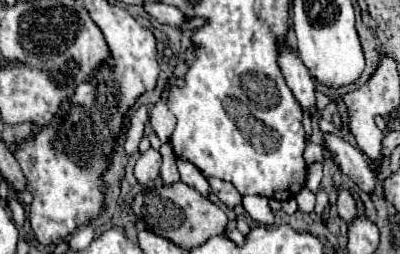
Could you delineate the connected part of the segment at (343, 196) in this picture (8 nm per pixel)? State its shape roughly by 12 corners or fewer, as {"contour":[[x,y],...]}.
{"contour":[[341,186],[337,190],[337,212],[345,222],[357,214],[355,200]]}

